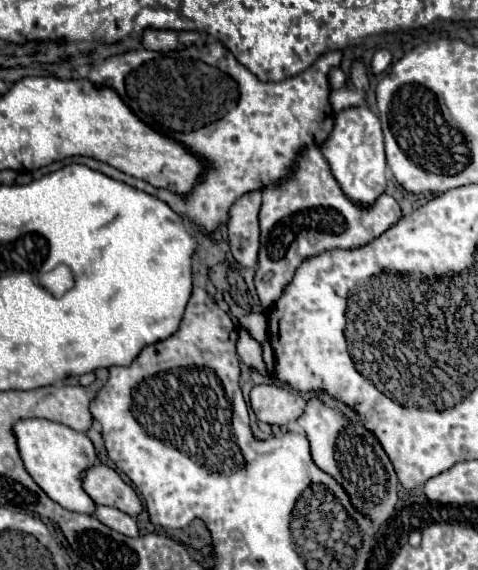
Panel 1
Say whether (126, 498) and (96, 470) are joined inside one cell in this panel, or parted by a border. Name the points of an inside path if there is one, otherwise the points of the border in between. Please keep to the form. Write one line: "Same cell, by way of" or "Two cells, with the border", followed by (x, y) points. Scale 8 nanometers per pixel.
Same cell, by way of (114, 481)

